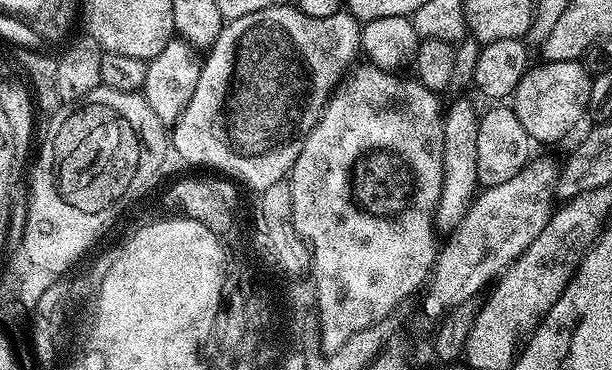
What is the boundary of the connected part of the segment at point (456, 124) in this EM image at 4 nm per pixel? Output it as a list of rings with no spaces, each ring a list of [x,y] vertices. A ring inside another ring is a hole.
[[[461,94],[444,109],[443,115],[443,194],[437,207],[436,224],[440,229],[452,230],[465,216],[465,211],[475,199],[478,191],[477,171],[477,144],[479,143],[479,122],[481,112],[471,101],[468,95]]]

